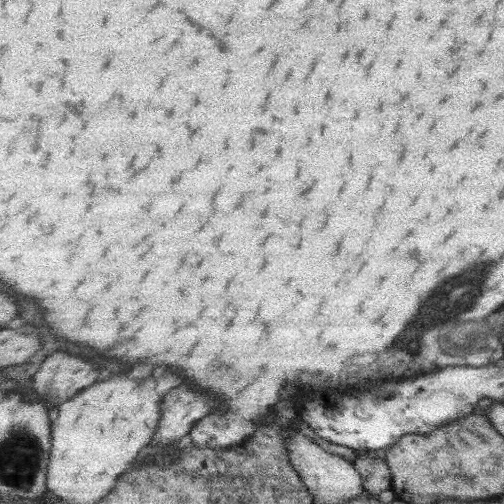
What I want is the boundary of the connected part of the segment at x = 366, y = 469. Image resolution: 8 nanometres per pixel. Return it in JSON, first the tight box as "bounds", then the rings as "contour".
{"bounds":[354,453,392,495],"contour":[[[358,453],[354,464],[363,477],[367,495],[378,495],[383,490],[392,490],[392,472],[384,457],[369,458],[364,453]]]}

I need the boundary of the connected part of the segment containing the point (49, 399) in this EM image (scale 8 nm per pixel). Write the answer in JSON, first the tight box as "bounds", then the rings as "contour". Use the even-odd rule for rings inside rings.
{"bounds":[32,352,99,410],"contour":[[[57,352],[42,362],[43,368],[35,373],[32,390],[45,405],[55,410],[60,404],[80,394],[99,378],[99,364],[89,362],[65,352]]]}

